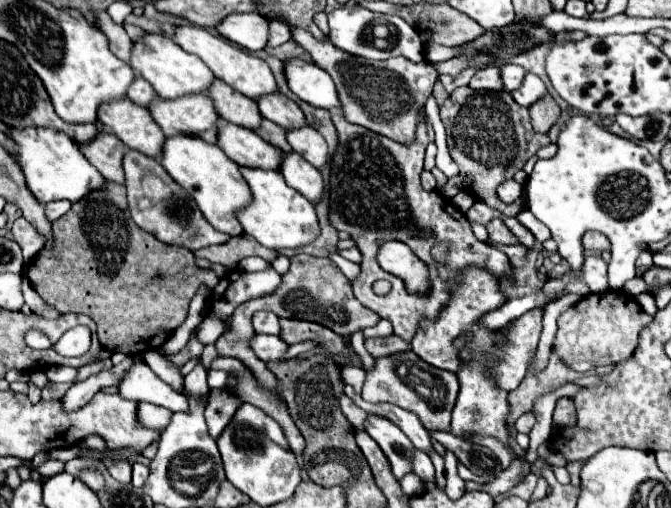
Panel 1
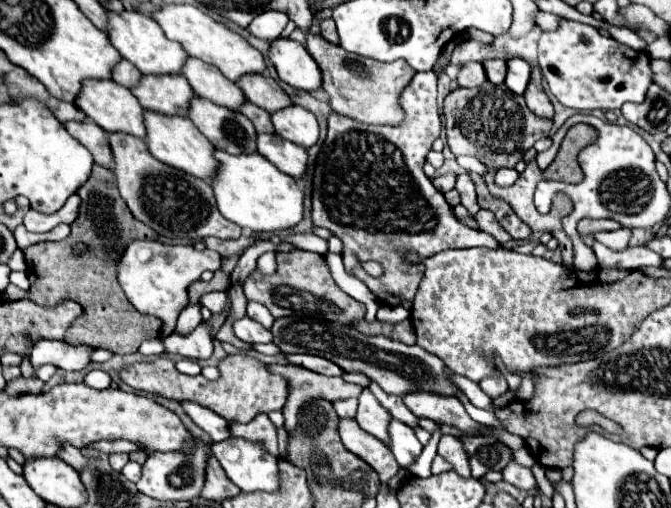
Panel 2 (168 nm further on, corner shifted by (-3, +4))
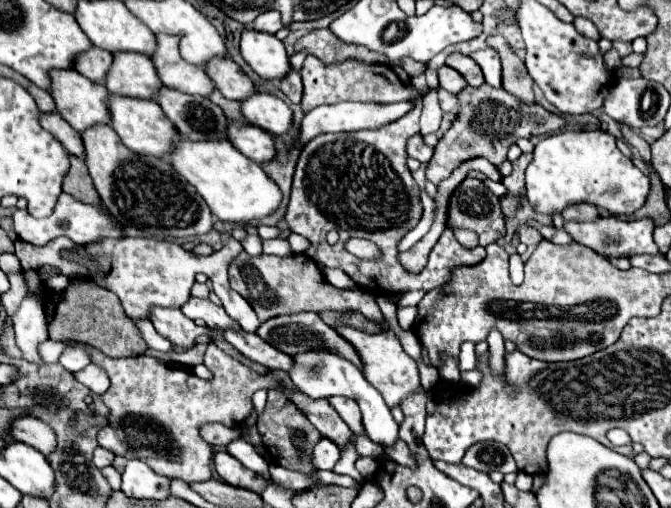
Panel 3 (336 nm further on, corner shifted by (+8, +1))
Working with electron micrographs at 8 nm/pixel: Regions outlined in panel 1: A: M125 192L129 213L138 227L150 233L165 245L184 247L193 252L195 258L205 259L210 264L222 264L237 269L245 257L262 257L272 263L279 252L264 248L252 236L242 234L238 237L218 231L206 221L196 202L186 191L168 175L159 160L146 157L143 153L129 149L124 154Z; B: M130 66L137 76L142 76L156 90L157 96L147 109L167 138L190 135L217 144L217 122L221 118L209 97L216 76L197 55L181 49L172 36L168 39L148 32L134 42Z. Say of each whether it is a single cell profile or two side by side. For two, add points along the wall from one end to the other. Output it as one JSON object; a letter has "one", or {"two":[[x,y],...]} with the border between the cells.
{"A":{"two":[[231,238],[226,242],[203,246],[193,252]]},"B":{"two":[[208,95],[186,94],[175,98],[157,96]]}}

